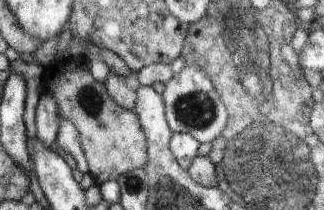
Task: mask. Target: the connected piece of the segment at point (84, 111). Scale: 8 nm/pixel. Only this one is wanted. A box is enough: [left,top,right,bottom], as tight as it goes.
[41,56,149,184]

